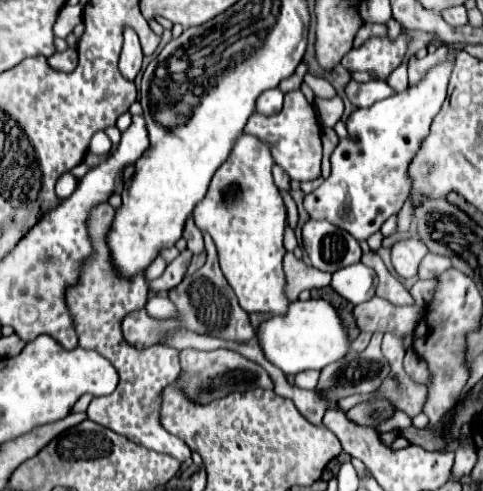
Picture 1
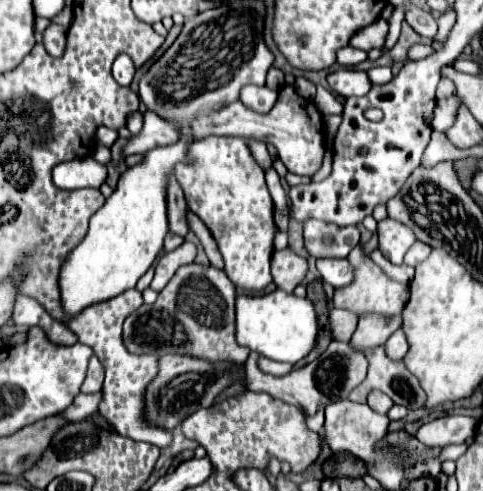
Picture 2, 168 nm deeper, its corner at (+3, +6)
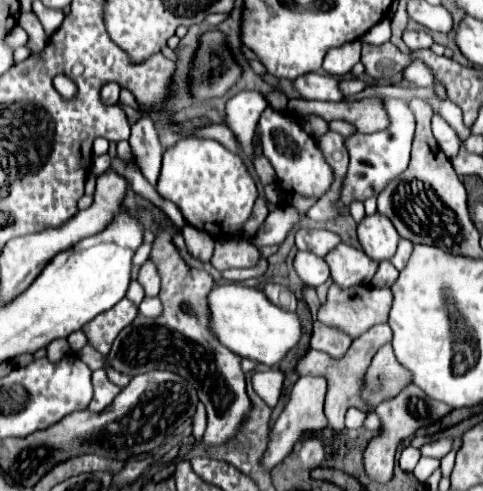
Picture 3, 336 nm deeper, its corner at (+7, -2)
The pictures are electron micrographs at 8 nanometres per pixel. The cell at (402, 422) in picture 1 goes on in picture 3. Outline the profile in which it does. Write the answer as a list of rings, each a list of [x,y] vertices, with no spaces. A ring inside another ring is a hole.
[[[378,324],[378,326],[372,326],[368,332],[364,332],[362,336],[358,336],[348,354],[342,358],[342,360],[332,360],[328,354],[310,354],[310,350],[298,360],[296,364],[296,372],[298,376],[324,376],[326,382],[328,382],[328,392],[326,392],[326,406],[324,406],[324,412],[326,412],[326,418],[328,418],[328,426],[332,428],[332,432],[338,436],[342,432],[346,432],[344,428],[344,412],[346,408],[354,406],[354,408],[360,408],[364,410],[364,402],[360,398],[360,388],[362,388],[362,376],[372,360],[372,356],[376,354],[376,350],[384,344],[388,344],[392,340],[392,330],[388,324]]]

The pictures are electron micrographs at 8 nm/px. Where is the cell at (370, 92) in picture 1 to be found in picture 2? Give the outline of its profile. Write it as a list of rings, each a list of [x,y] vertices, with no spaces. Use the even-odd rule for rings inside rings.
[[[340,68],[332,74],[328,74],[328,84],[332,88],[334,94],[338,96],[366,96],[372,88],[372,82],[368,80],[366,72],[358,72],[358,70],[346,70]]]

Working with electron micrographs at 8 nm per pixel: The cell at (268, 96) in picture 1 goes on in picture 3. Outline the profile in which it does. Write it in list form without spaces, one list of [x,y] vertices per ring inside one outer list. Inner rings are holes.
[[[242,90],[226,102],[226,122],[236,134],[238,142],[242,144],[244,154],[250,160],[252,160],[254,128],[266,106],[268,106],[266,98],[260,92],[250,92],[250,90]]]

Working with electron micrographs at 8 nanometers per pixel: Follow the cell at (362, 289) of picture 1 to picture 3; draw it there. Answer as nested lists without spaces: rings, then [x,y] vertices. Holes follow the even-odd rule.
[[[296,252],[294,256],[294,270],[300,280],[308,286],[320,286],[330,278],[328,264],[320,256],[312,256],[312,252]]]

